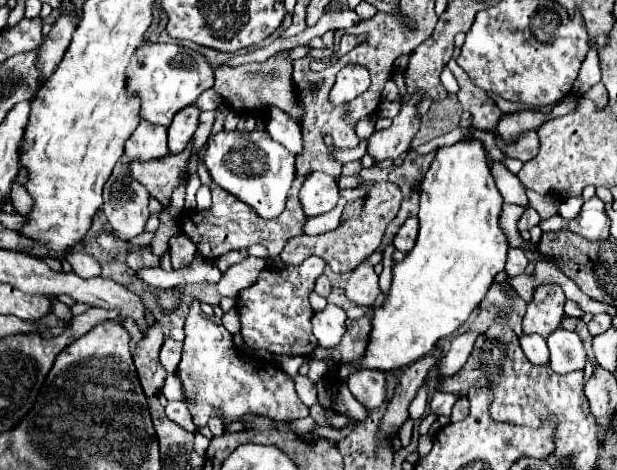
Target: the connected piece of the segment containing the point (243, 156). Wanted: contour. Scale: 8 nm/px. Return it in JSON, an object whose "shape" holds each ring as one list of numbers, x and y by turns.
{"shape":[[255,128,253,132,221,130,211,134,203,162,217,186,247,202,261,218,277,218,285,210,287,192,295,176,295,158,283,144,275,142,265,128]]}

